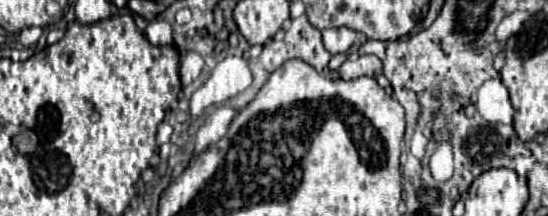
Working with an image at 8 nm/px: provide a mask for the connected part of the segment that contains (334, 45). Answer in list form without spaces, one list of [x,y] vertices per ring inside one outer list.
[[[336,27],[336,29],[324,29],[322,31],[322,41],[324,41],[324,47],[332,53],[332,55],[338,55],[338,53],[346,53],[354,41],[358,39],[358,33],[348,29],[348,27]]]

